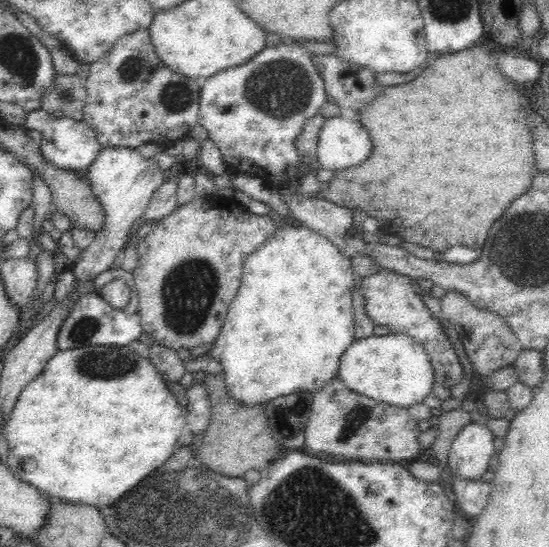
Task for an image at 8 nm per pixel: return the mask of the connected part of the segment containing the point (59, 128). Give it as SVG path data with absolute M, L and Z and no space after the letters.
M44 109L27 111L22 126L27 130L41 130L43 132L43 137L40 140L40 150L43 158L61 169L85 173L88 166L96 160L96 156L103 147L98 142L96 131L83 120L68 116L61 119L51 119L50 113Z

